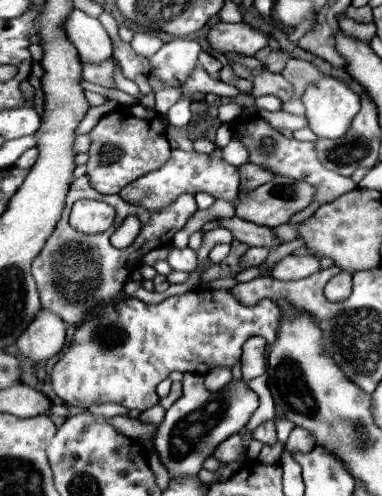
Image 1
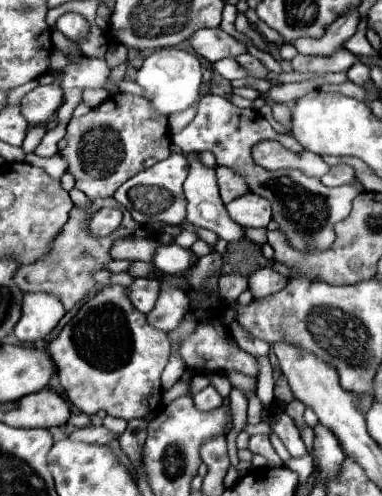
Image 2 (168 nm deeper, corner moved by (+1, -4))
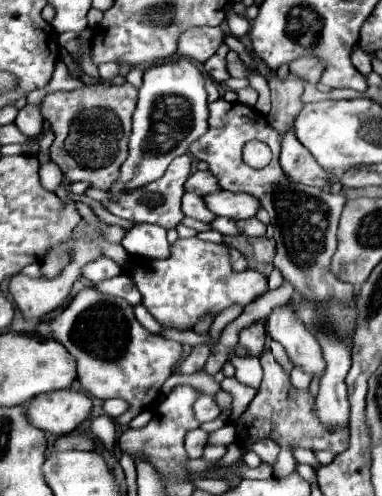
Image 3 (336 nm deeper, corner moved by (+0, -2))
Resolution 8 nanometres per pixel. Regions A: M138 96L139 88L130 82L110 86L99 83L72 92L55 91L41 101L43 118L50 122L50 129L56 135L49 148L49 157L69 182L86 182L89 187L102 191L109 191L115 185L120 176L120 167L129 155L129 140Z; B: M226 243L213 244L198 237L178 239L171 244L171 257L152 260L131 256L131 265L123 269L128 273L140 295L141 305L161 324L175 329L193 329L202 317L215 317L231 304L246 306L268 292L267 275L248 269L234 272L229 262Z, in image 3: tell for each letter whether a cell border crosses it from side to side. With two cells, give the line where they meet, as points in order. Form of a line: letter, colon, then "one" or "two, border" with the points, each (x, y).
A: one
B: one

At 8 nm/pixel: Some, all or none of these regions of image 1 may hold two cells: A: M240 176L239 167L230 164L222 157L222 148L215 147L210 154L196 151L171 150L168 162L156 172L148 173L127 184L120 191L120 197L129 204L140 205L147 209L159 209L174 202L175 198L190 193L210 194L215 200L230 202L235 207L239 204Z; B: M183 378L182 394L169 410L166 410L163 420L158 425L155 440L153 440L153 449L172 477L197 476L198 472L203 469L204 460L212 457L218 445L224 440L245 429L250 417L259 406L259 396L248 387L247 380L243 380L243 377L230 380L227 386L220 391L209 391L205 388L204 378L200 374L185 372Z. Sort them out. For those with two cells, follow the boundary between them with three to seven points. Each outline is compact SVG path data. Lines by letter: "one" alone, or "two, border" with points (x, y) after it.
A: one
B: one

